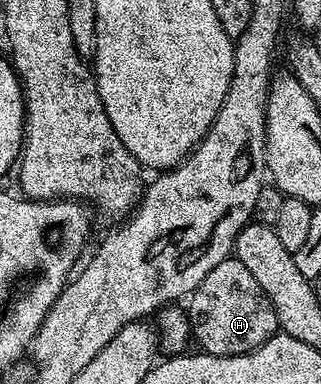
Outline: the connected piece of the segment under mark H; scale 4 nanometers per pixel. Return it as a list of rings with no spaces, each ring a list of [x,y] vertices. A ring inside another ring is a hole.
[[[234,255],[227,257],[195,288],[185,305],[187,320],[191,323],[194,344],[204,353],[241,355],[251,353],[261,343],[280,332],[279,320],[273,311],[273,303],[261,291],[257,279]]]

